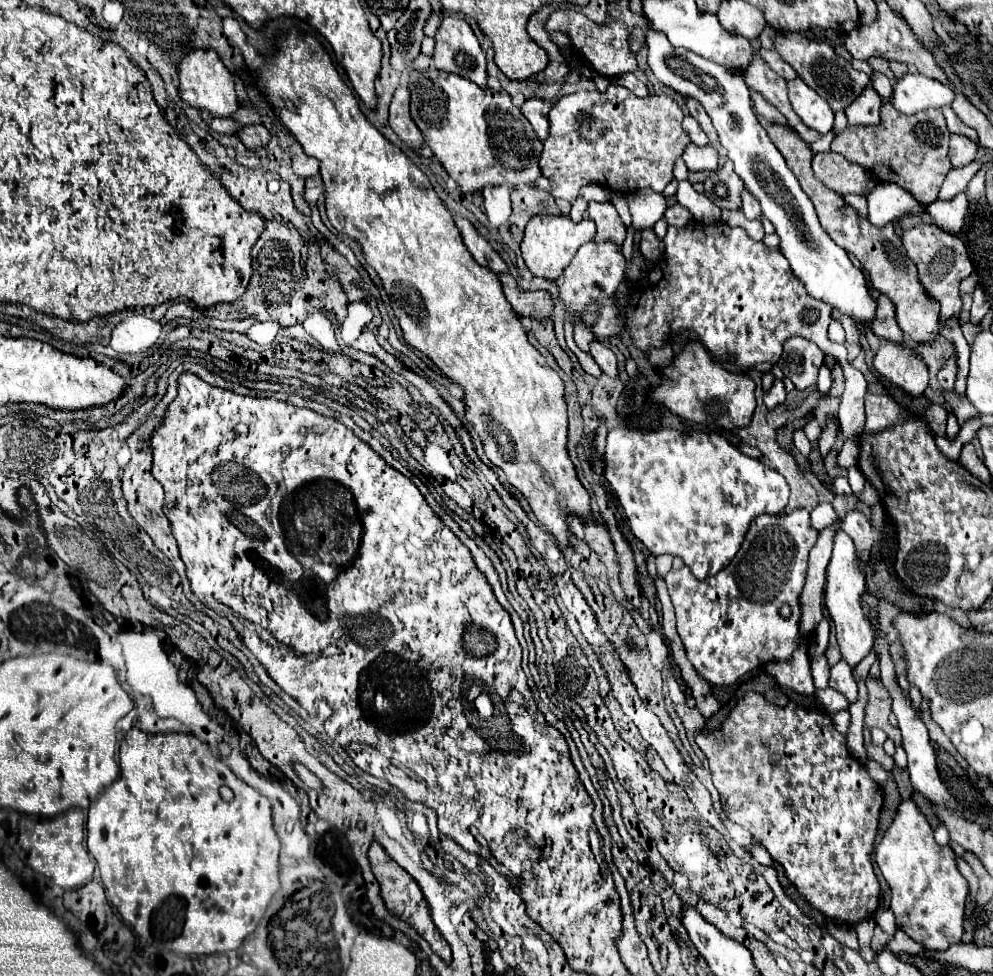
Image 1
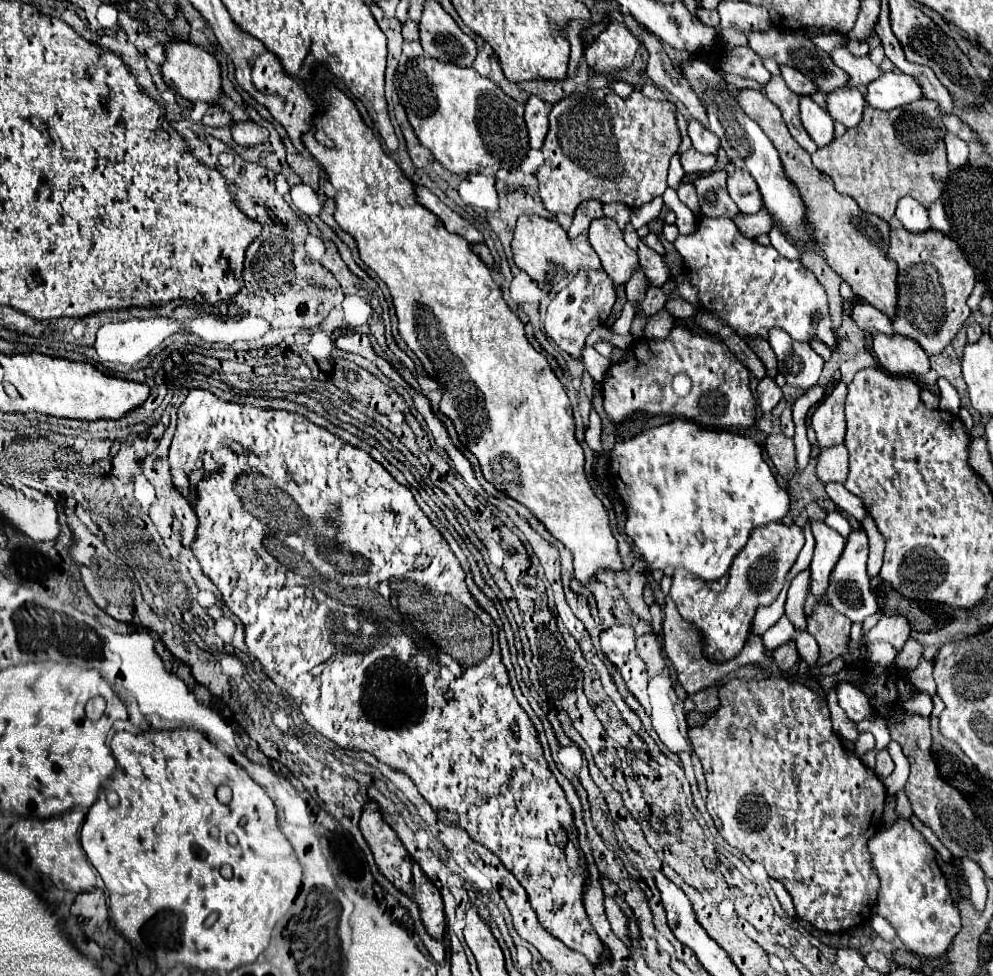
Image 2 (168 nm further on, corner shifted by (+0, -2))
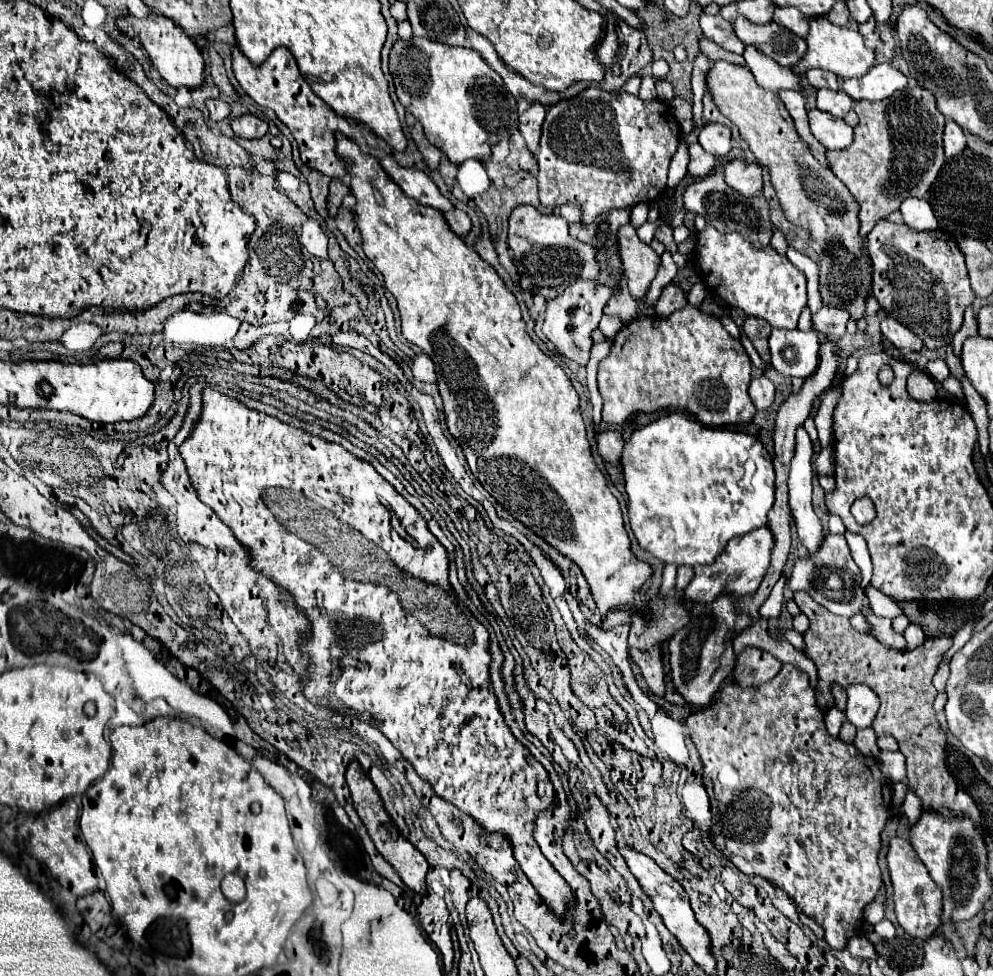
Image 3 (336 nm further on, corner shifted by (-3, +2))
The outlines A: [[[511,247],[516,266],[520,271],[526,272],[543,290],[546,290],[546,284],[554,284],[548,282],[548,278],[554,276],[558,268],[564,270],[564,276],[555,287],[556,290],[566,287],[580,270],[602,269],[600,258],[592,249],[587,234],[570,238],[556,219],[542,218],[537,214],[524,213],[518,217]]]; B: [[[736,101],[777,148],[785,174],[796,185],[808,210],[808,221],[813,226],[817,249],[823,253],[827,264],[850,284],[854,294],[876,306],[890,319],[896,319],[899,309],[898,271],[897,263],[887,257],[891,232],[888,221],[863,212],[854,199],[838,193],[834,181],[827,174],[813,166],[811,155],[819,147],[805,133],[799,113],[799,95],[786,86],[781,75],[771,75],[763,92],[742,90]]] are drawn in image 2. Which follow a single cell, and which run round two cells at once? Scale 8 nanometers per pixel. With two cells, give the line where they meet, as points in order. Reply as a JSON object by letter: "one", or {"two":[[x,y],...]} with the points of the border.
{"A":"one","B":{"two":[[764,92],[779,109],[791,137],[810,155]]}}

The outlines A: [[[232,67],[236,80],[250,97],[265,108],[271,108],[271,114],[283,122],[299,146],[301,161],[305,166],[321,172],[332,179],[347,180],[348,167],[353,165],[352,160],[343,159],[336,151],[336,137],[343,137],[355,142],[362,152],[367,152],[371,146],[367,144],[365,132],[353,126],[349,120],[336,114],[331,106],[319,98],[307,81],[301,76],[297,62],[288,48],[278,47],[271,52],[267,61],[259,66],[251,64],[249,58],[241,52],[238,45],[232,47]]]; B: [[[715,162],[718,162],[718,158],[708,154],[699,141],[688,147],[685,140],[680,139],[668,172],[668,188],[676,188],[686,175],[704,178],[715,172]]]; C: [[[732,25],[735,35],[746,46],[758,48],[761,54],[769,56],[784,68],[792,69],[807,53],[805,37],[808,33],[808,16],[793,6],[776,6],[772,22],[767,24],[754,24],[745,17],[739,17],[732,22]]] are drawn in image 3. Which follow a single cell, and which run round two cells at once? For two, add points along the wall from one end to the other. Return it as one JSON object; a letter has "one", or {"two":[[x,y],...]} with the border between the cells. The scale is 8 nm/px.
{"A":"one","B":{"two":[[688,147],[689,161],[688,174]]},"C":{"two":[[772,21],[791,29],[804,39]]}}

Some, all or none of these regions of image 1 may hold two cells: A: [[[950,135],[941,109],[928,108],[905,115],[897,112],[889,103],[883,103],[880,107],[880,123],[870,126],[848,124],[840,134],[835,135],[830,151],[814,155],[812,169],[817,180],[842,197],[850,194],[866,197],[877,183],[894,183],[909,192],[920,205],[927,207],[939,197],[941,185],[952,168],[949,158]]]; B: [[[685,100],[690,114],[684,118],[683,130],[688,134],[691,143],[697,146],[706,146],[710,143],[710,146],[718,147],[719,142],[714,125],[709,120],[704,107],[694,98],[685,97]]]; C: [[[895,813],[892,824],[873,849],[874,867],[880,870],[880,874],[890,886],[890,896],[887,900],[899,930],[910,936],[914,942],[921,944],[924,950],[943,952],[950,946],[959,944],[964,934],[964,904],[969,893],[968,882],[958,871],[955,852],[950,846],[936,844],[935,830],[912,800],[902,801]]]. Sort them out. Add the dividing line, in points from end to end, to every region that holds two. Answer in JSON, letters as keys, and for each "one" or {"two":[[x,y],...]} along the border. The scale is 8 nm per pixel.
{"A":{"two":[[830,151],[835,151],[852,163],[859,165],[877,182]]},"B":{"two":[[689,115],[707,135],[709,142]]},"C":"one"}

